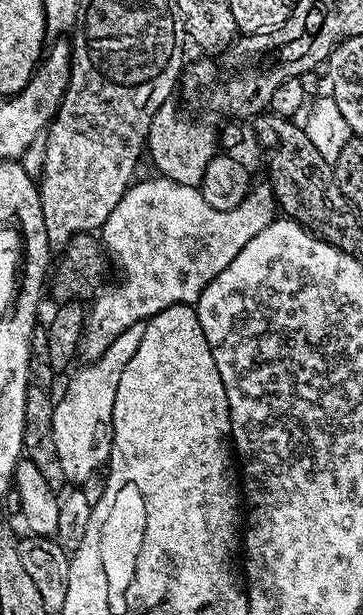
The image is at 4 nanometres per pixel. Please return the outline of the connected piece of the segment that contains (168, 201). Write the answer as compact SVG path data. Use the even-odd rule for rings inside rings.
M138 179L130 184L123 198L119 198L119 206L111 210L107 222L103 222L99 229L100 242L108 259L114 265L117 263L117 268L121 271L121 281L118 284L106 283L88 309L83 333L83 352L89 358L102 356L109 343L119 334L149 321L161 310L176 304L196 305L205 287L215 278L219 278L219 274L223 274L227 266L231 266L235 254L239 254L239 250L243 250L243 246L247 246L247 242L251 242L251 238L259 234L259 230L267 230L267 226L275 219L273 190L268 183L254 183L243 202L235 206L235 210L215 210L207 206L205 200L195 198L193 188L176 184L173 180L156 179Z

